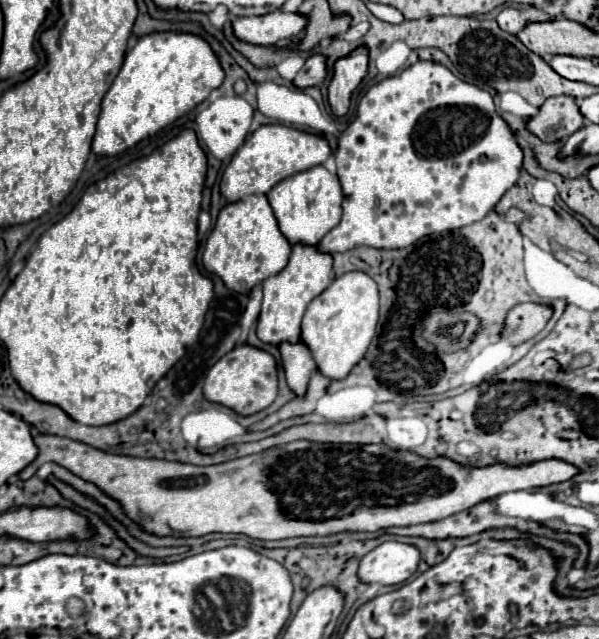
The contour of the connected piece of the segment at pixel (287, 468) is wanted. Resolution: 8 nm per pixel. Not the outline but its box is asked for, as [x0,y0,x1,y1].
[19,434,581,540]

